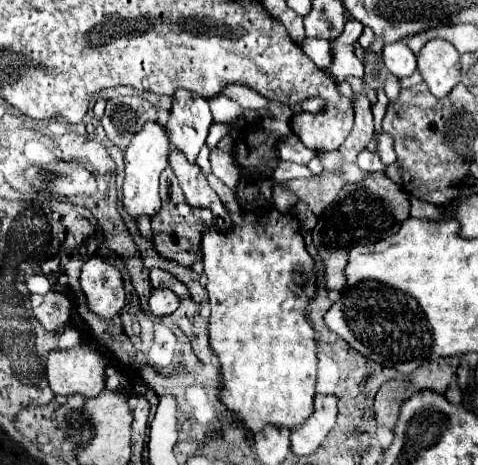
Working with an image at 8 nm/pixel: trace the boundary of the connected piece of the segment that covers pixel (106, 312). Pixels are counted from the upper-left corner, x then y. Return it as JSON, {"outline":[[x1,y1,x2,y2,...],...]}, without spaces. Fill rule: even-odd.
{"outline":[[92,255,80,275,88,307,102,319,114,317,124,307,124,279,122,273,100,255]]}

